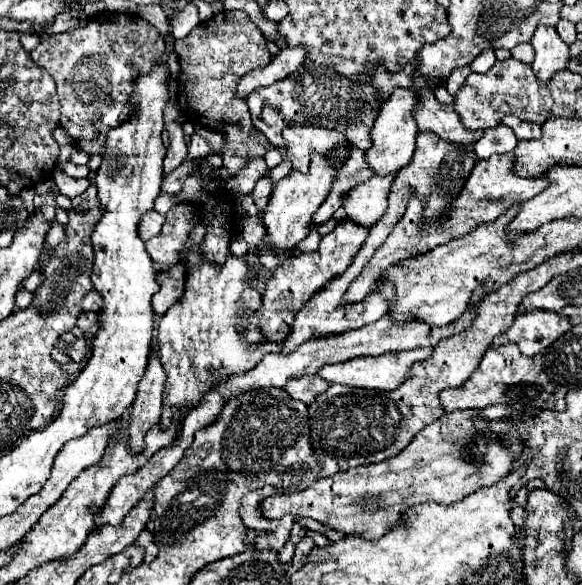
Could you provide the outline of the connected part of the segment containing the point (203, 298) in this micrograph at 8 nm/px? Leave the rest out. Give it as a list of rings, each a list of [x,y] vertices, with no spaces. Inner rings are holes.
[[[194,245],[186,259],[186,287],[180,301],[176,301],[158,323],[160,361],[166,371],[163,393],[162,429],[172,423],[172,407],[194,407],[206,391],[210,391],[222,377],[240,375],[242,367],[256,365],[266,353],[280,351],[282,345],[268,343],[264,351],[256,351],[254,343],[260,339],[256,331],[256,309],[262,303],[260,291],[252,285],[252,267],[244,257],[228,255],[224,263],[210,263],[204,259],[200,245]],[[208,367],[214,371],[208,377]]]

